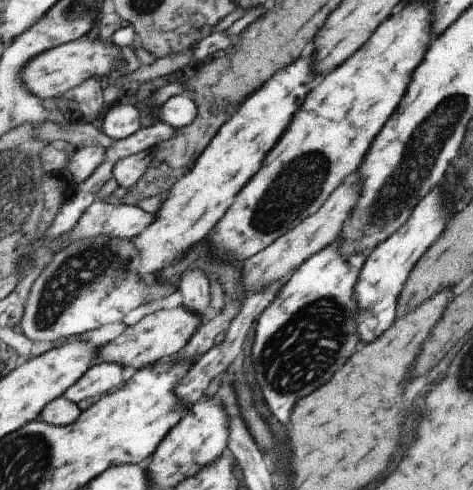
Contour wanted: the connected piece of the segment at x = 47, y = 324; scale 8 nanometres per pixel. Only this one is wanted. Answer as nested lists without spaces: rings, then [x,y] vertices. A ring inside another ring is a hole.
[[[108,236],[82,240],[54,254],[53,260],[43,269],[30,290],[21,321],[24,333],[32,341],[74,337],[106,323],[122,321],[140,305],[164,299],[177,290],[170,285],[146,285],[134,277],[124,279],[124,267],[134,255],[136,249],[132,241]]]

